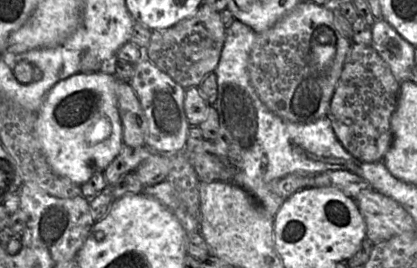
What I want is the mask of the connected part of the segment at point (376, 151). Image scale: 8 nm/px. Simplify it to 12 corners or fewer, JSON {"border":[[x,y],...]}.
{"border":[[352,43],[327,117],[362,162],[383,161],[400,82]]}

